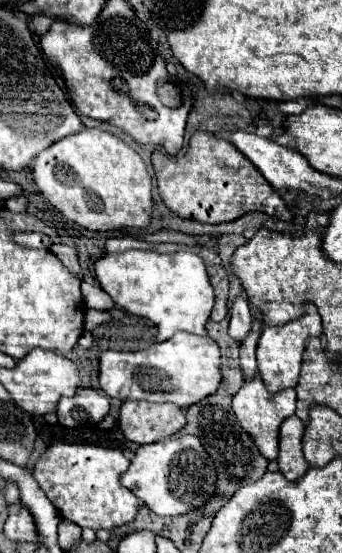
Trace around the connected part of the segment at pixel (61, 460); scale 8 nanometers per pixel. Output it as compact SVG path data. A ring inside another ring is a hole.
M50 444L34 464L32 476L54 502L62 518L92 530L112 530L136 518L138 498L120 486L120 474L130 466L130 460L118 448L94 444Z

